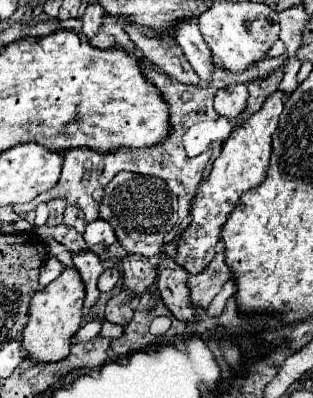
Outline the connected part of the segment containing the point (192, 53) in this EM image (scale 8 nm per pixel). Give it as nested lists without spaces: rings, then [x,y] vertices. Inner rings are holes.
[[[183,19],[177,21],[173,25],[173,35],[177,39],[177,43],[181,45],[187,61],[191,63],[191,67],[195,69],[195,73],[199,75],[201,81],[209,83],[211,81],[211,63],[213,63],[213,55],[211,49],[207,47],[207,43],[203,41],[195,19]]]

